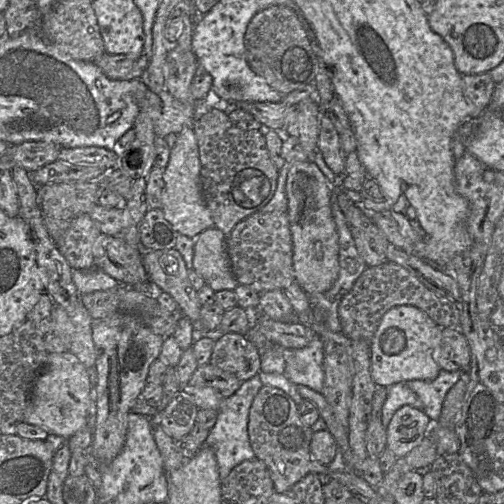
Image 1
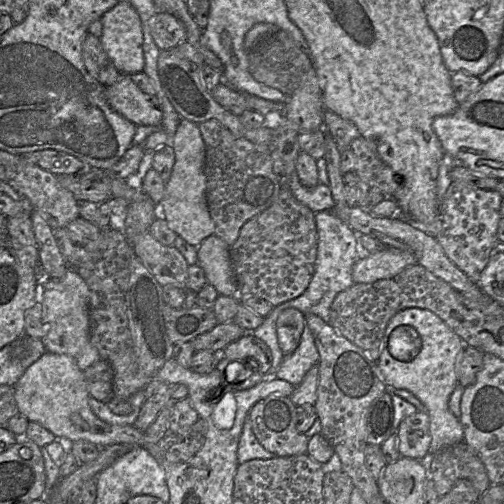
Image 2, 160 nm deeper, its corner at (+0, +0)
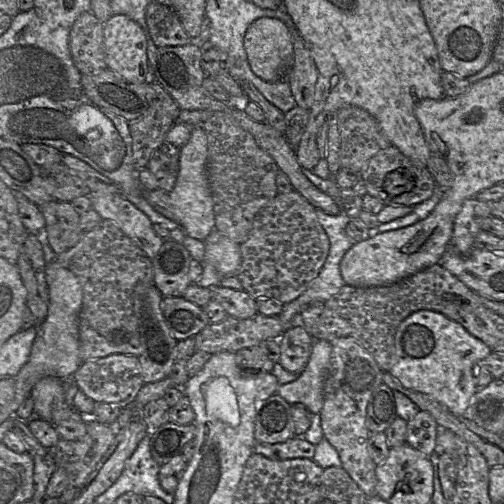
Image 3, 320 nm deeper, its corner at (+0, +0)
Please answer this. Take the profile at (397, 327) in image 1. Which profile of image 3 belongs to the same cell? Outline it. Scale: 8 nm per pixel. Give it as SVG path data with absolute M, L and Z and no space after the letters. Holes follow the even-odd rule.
M419 310L399 325L395 333L393 365L389 373L404 387L432 396L456 416L465 415L478 391L474 365L493 351L463 325L433 310Z

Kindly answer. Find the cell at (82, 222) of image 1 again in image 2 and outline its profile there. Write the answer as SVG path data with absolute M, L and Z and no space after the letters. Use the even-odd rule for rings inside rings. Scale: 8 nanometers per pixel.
M36 163L25 165L9 183L29 200L32 211L39 212L52 233L80 217L79 202L72 193L59 185L55 175Z

